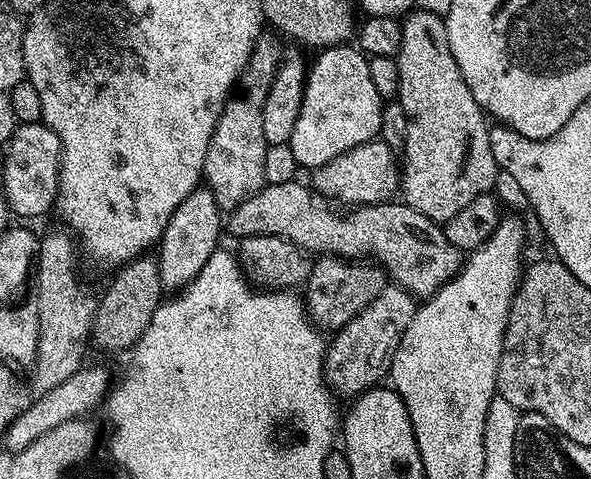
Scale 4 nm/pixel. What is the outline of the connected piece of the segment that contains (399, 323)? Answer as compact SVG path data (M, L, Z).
M386 283L383 290L347 326L340 328L325 349L325 381L338 397L356 398L368 388L376 388L388 377L393 355L419 307L418 301L397 284Z

